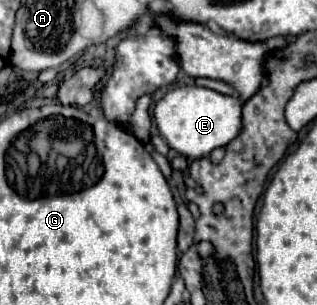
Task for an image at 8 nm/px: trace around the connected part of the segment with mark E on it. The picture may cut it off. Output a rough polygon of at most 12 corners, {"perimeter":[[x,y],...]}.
{"perimeter":[[183,85],[155,105],[171,149],[201,159],[243,129],[243,99]]}

